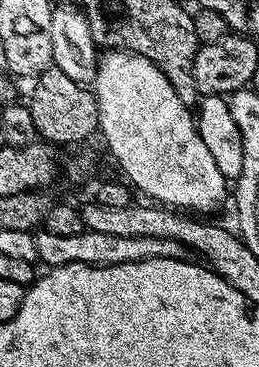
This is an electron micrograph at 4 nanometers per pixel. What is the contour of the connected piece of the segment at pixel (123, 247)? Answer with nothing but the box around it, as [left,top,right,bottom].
[34,228,188,268]

